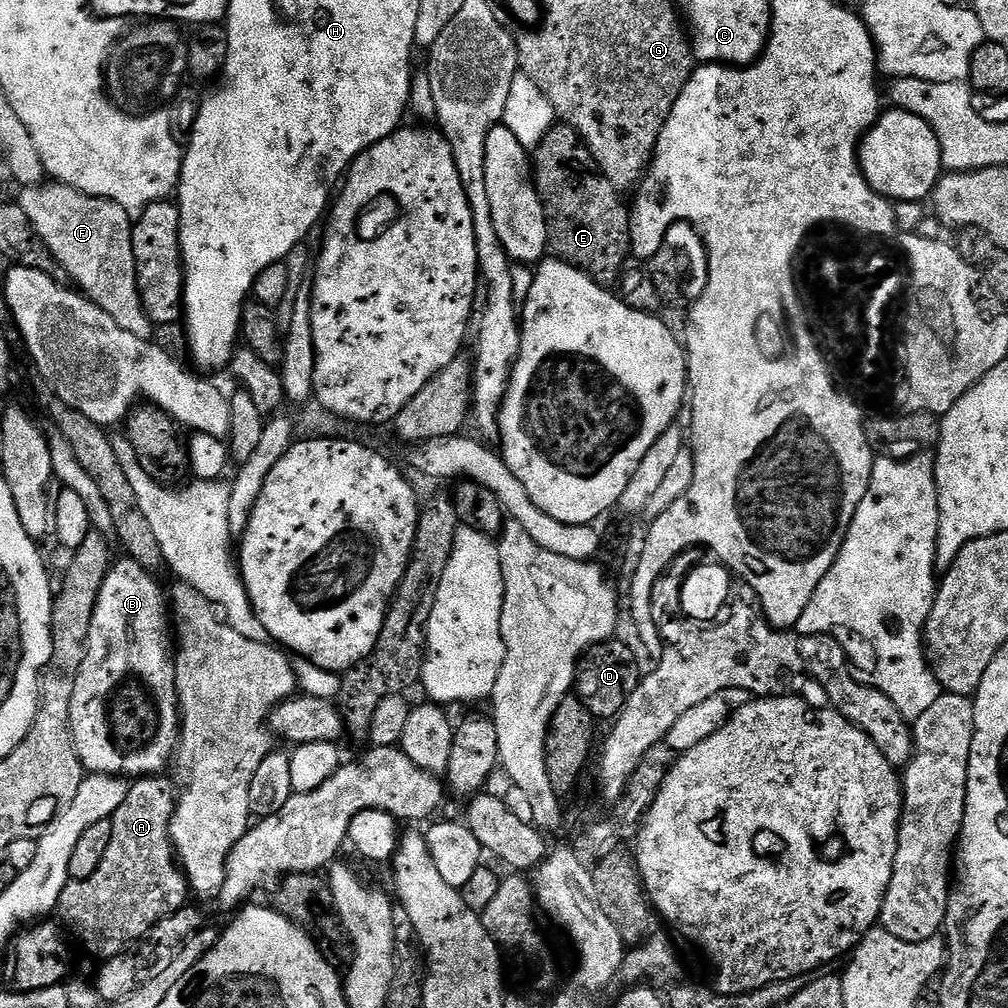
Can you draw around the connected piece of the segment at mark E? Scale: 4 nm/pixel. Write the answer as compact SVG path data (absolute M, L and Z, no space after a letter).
M557 123L551 132L544 135L534 150L531 162L536 192L544 207L544 217L548 219L548 247L555 259L565 260L578 271L586 273L595 284L615 285L629 263L628 252L633 251L630 208L620 201L621 193L600 175L592 151L584 145L584 139L566 123Z

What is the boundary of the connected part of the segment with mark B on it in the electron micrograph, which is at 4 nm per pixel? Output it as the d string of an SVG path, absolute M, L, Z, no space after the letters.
M131 558L117 559L108 570L106 582L102 582L102 590L98 594L98 602L94 606L94 618L90 622L90 634L86 646L86 658L80 667L78 678L74 682L74 698L70 698L70 722L72 728L72 741L76 747L76 753L80 756L80 762L89 773L102 776L122 776L125 778L152 778L164 767L169 767L173 759L178 737L180 735L180 714L176 699L176 666L173 653L164 643L170 640L170 608L166 603L166 592L160 589L157 577L147 572L142 565Z

